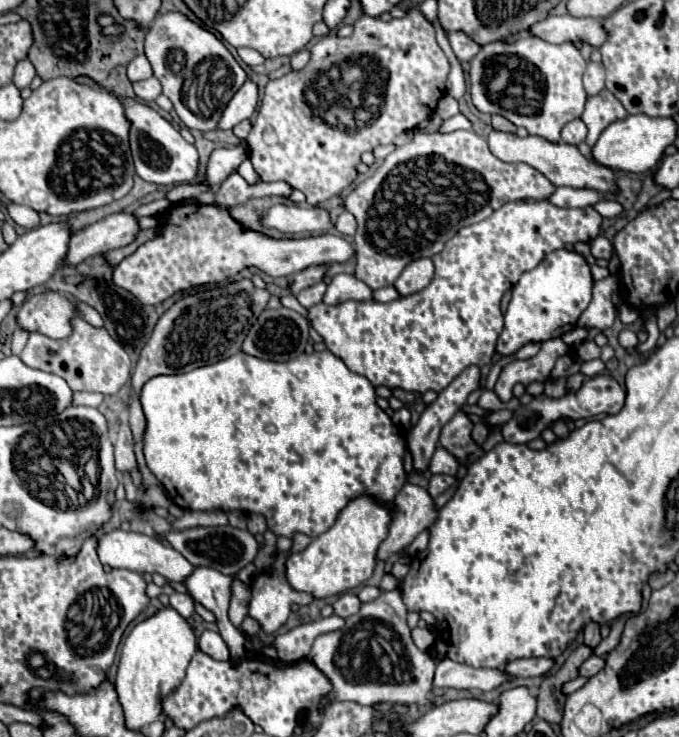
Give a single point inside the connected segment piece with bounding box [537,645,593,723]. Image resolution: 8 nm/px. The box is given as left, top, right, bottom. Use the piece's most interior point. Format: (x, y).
(550, 701)

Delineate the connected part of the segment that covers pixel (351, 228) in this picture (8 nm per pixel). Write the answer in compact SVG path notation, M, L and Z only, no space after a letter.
M345 211L345 213L339 215L339 219L337 219L337 223L335 223L335 229L337 229L339 233L343 233L343 235L355 235L357 223L355 223L353 215L349 215L349 213Z

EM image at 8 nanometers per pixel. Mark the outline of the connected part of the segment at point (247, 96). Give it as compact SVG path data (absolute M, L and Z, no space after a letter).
M245 81L243 87L233 95L229 105L225 107L221 119L219 119L219 129L233 129L237 123L243 119L249 119L257 107L257 85L253 81Z

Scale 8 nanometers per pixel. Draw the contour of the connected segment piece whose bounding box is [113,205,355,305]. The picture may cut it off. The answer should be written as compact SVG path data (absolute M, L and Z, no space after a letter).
M173 205L167 219L163 219L161 235L141 245L131 257L125 257L113 273L113 283L137 295L141 303L157 305L177 291L207 283L223 283L245 267L257 267L271 277L283 277L313 265L345 263L353 253L353 245L339 235L269 239L255 231L243 231L241 225L217 205Z

